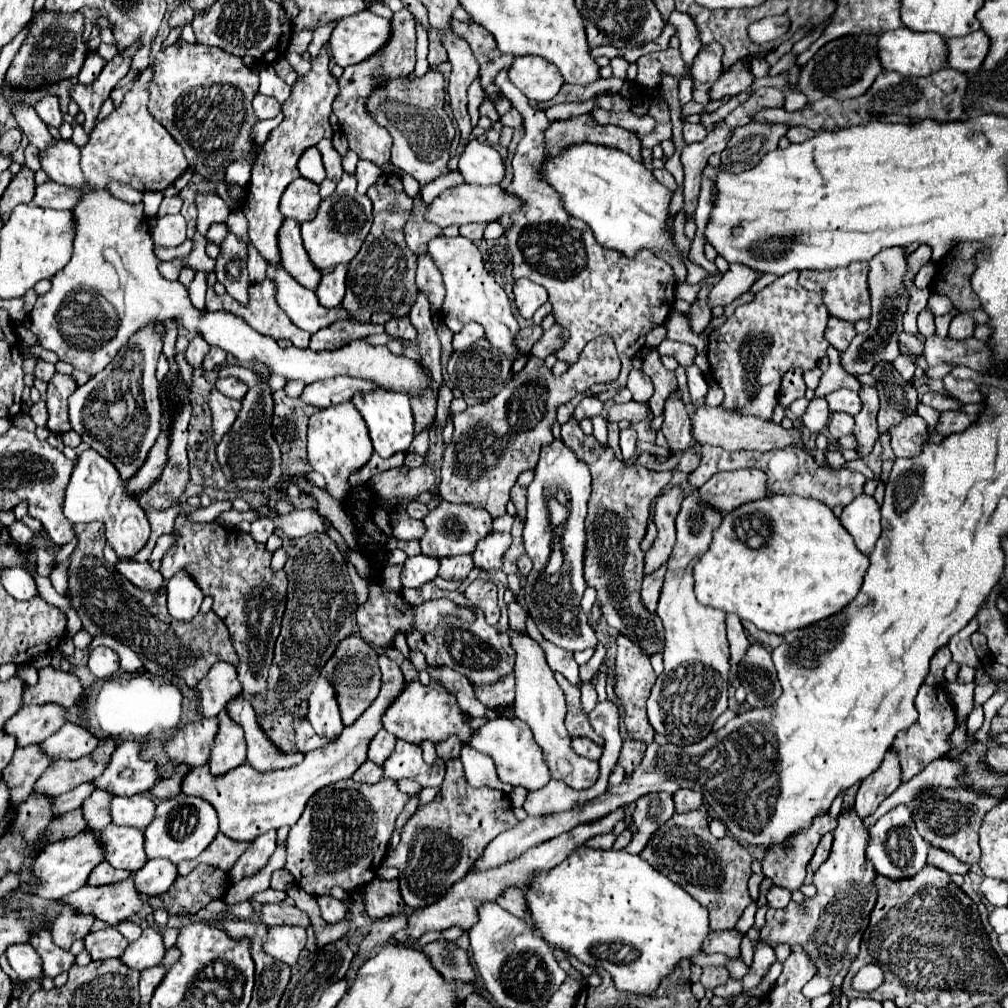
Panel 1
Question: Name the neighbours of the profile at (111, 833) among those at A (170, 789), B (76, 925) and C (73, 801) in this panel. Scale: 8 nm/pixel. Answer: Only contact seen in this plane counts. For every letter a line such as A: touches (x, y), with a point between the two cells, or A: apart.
A: apart
B: apart
C: apart

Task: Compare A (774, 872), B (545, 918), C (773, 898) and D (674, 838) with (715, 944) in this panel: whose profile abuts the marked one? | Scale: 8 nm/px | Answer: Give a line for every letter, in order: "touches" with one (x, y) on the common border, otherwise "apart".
A: apart
B: touches (704, 940)
C: apart
D: touches (721, 930)

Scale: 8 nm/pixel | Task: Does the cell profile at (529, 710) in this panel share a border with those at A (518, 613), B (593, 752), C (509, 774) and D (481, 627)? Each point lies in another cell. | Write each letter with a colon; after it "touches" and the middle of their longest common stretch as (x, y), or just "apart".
A: touches (518, 631)
B: touches (581, 754)
C: touches (536, 743)
D: touches (514, 650)

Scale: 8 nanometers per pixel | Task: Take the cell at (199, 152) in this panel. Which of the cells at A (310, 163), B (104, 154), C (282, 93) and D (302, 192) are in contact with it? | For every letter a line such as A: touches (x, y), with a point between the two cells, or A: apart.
A: apart
B: touches (161, 122)
C: touches (258, 80)
D: apart

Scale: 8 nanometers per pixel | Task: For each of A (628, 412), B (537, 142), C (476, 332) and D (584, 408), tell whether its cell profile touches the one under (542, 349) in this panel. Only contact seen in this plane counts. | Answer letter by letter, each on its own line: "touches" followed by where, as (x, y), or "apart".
A: apart
B: touches (560, 325)
C: apart
D: apart

